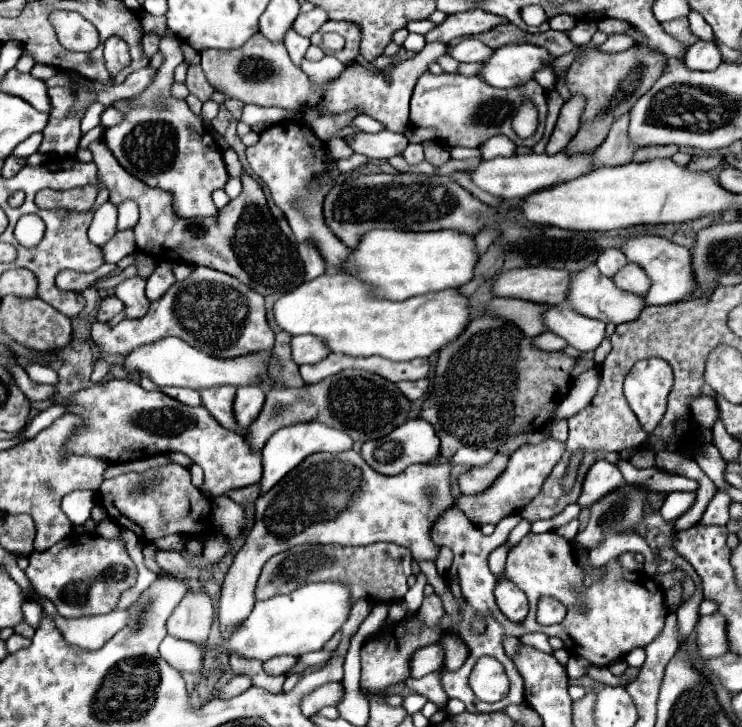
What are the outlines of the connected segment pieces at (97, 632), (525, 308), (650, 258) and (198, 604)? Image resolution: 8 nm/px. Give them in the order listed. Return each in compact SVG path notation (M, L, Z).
M34 592L34 598L42 604L44 612L52 616L56 628L62 632L64 640L86 648L86 650L98 650L102 648L118 630L122 630L128 624L130 612L128 610L114 610L104 616L84 616L84 618L64 618L56 612L54 604L46 598L40 598L40 594Z
M492 298L486 310L516 324L530 338L546 330L542 322L542 312L548 310L546 304L542 306L542 304L532 304L528 300L514 300L514 298Z
M638 236L622 246L628 262L640 264L652 280L652 288L646 294L648 304L674 304L688 300L696 292L696 280L692 280L692 254L666 238L658 236Z
M186 594L166 622L166 632L174 638L206 646L214 608L206 594Z

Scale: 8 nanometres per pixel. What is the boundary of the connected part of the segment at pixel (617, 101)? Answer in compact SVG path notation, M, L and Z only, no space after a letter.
M634 46L618 54L606 54L599 47L584 50L584 53L570 66L570 72L566 74L566 86L570 94L584 96L586 106L584 106L578 134L570 140L564 152L566 154L594 152L606 140L608 128L622 114L626 114L644 92L648 92L648 88L658 80L660 72L664 72L664 66L666 66L666 56L652 52L646 46Z

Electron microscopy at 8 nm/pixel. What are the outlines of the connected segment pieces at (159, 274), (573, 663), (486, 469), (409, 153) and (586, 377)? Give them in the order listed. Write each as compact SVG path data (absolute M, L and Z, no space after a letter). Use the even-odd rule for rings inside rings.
M170 262L158 264L158 268L154 270L154 274L148 278L146 296L148 296L150 300L156 300L156 298L160 298L174 282L176 282L176 278L174 278L174 272L172 272L172 264L170 264Z
M572 656L570 662L566 664L566 672L568 672L570 678L580 678L580 676L584 676L588 672L588 666L590 666L590 662L586 658Z
M496 454L490 464L482 466L482 468L472 468L470 472L462 474L460 476L460 490L464 494L480 494L480 492L484 492L484 488L490 486L492 480L496 480L496 476L500 476L500 472L504 472L506 464L508 464L508 456Z
M410 144L404 152L404 158L408 164L420 164L424 160L424 152L422 152L422 144Z
M592 368L584 374L580 374L574 380L574 386L570 390L570 394L566 396L566 400L556 408L556 412L552 414L552 422L560 420L560 418L570 418L576 412L580 412L582 408L586 408L590 404L590 400L594 398L596 390L598 390L598 380L600 378L600 370Z

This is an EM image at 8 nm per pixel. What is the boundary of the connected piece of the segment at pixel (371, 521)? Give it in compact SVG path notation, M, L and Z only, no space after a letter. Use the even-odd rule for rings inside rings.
M354 450L340 452L340 454L324 454L324 452L322 452L322 454L312 454L312 456L308 456L308 458L304 460L304 464L300 464L296 470L288 472L288 476L284 476L284 480L280 480L280 484L276 484L276 488L272 488L268 494L264 494L264 496L260 496L260 498L256 500L254 526L252 526L252 530L250 530L250 534L248 534L244 546L236 552L234 564L230 566L230 570L228 570L228 574L226 574L226 580L224 580L224 584L222 584L220 610L218 610L220 634L222 634L222 638L228 640L228 636L230 636L232 632L236 632L236 628L240 628L240 624L244 624L244 620L248 618L248 612L252 612L252 608L254 608L254 586L256 586L256 580L258 580L258 576L260 576L260 572L262 572L262 566L268 562L268 558L270 558L272 554L284 552L284 550L288 550L288 548L292 548L292 546L298 546L298 544L368 546L368 544L374 544L374 542L394 542L394 544L398 544L398 546L408 548L408 550L412 552L414 560L434 560L434 558L438 556L438 550L440 550L440 548L430 540L430 536L428 536L428 534L430 534L430 528L432 528L432 524L436 522L436 518L438 518L444 510L448 510L454 502L456 502L456 500L454 500L454 496L452 496L452 492L450 492L450 464L412 464L412 466L408 466L404 472L400 472L400 474L396 474L396 476L384 476L384 474L374 472L374 470L362 460L362 456L360 456L358 452L354 452Z

